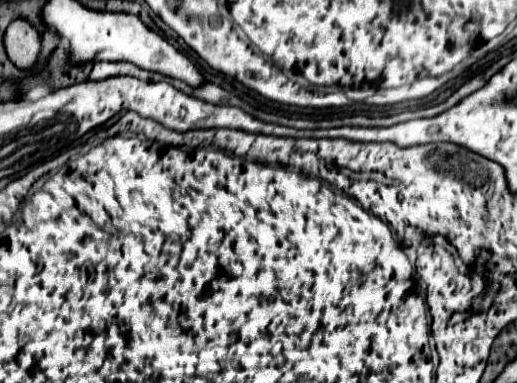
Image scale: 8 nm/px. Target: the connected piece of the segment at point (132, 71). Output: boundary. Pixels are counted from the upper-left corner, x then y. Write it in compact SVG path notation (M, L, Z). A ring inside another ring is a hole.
M94 63L94 69L90 71L88 79L106 79L112 75L134 75L136 79L142 79L142 81L154 79L154 73L142 71L132 63Z

